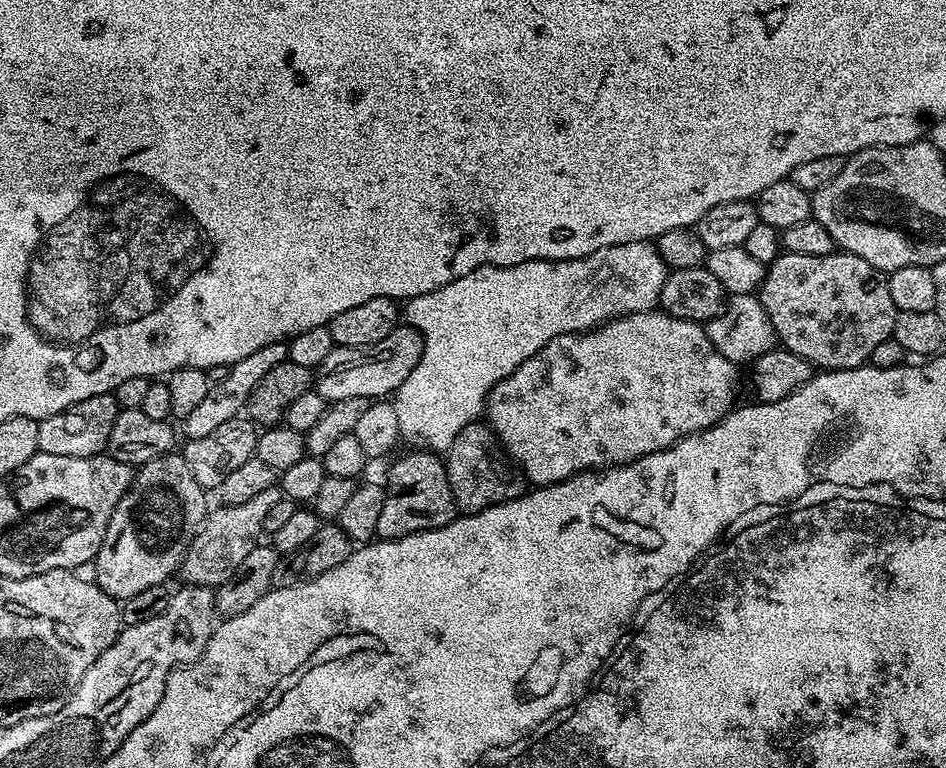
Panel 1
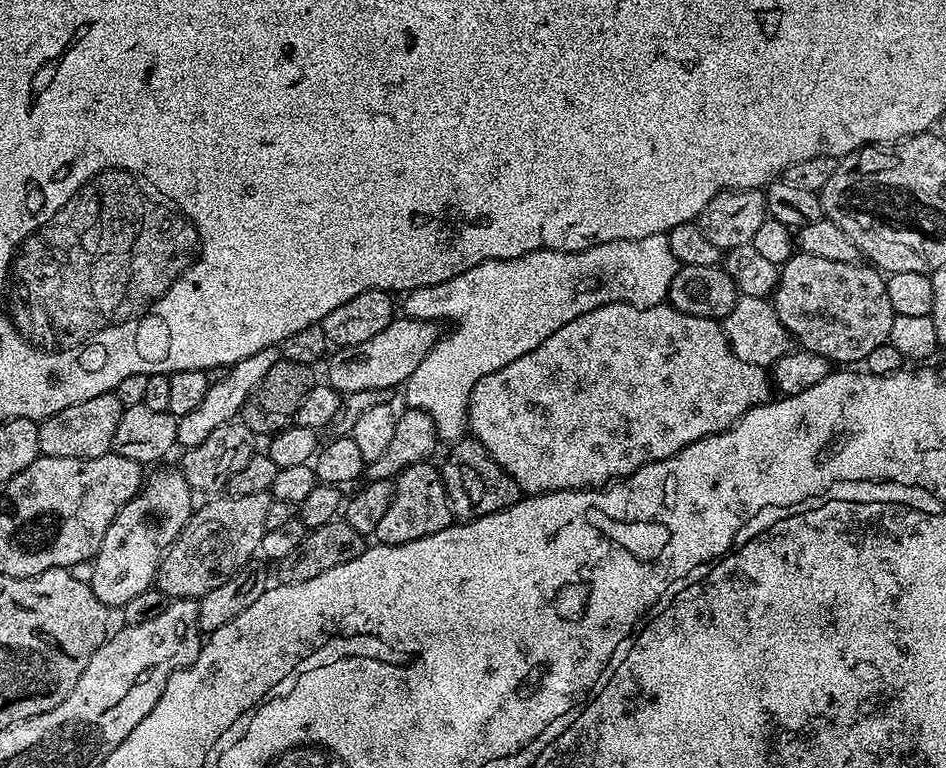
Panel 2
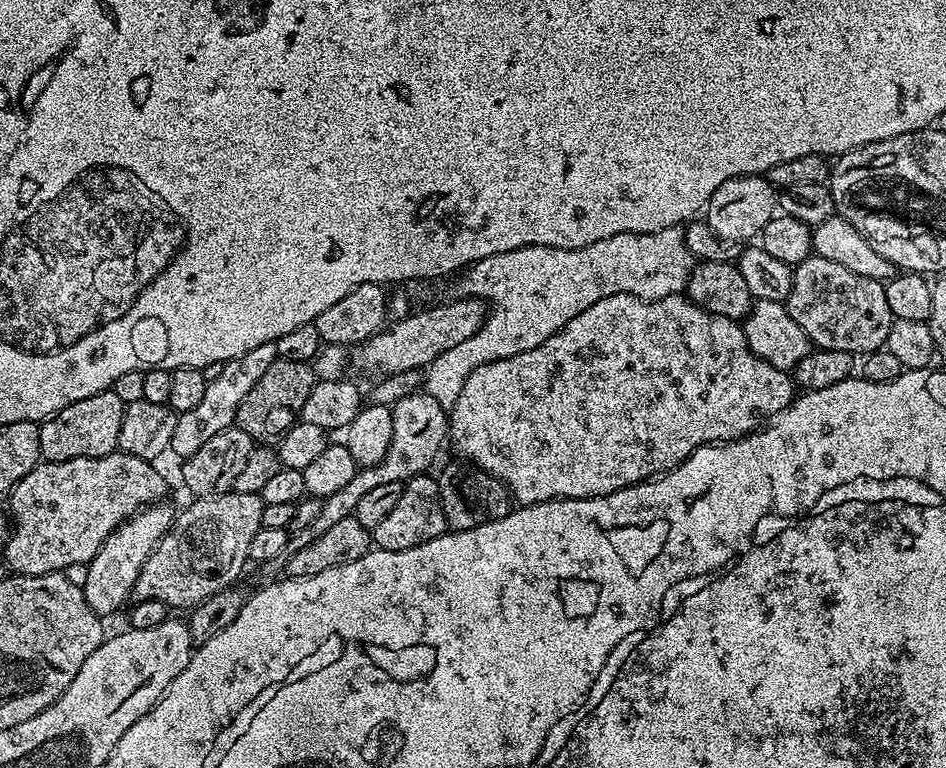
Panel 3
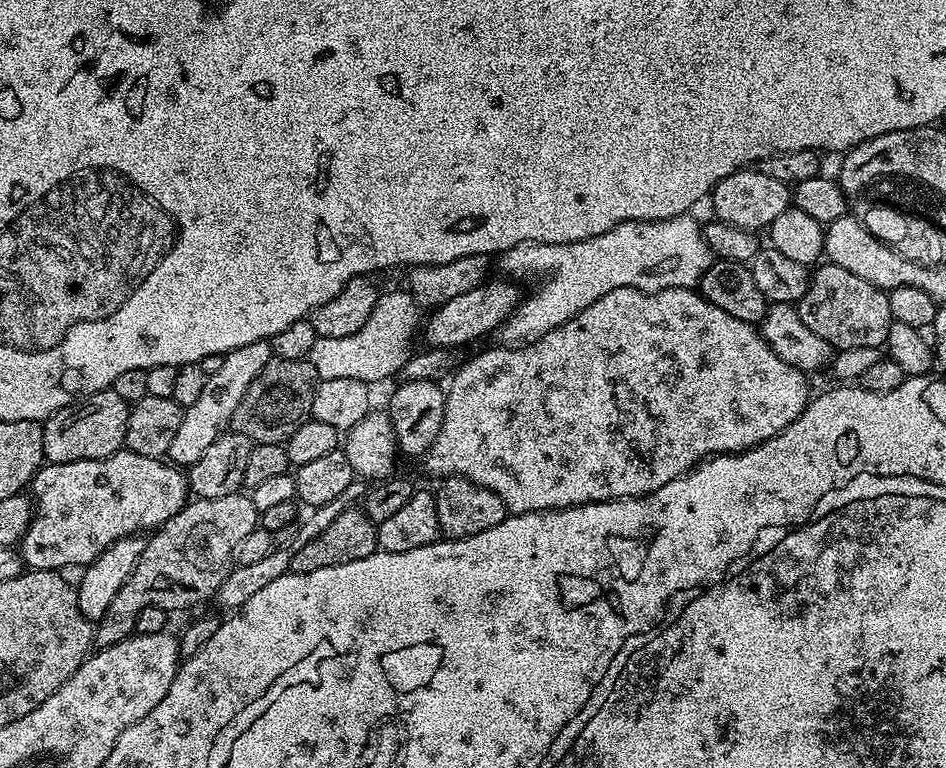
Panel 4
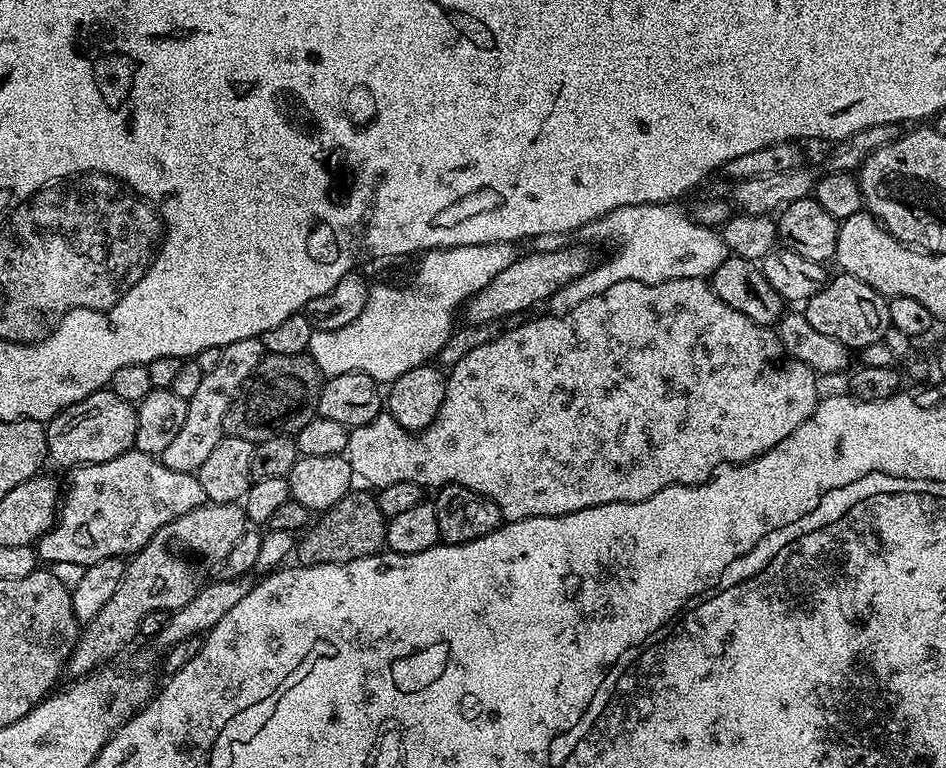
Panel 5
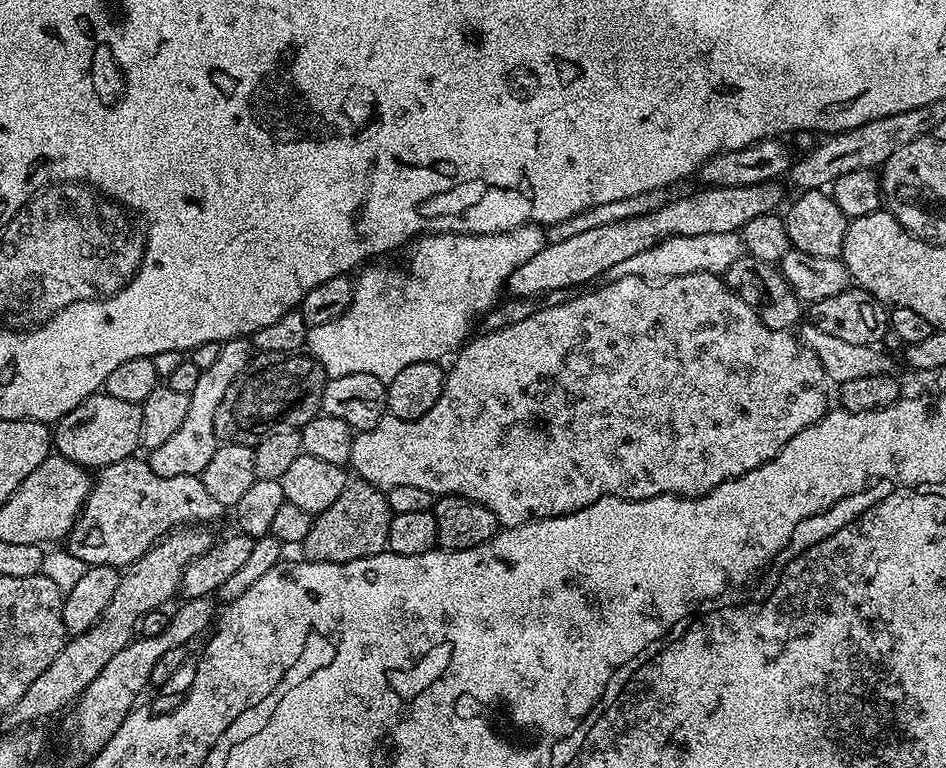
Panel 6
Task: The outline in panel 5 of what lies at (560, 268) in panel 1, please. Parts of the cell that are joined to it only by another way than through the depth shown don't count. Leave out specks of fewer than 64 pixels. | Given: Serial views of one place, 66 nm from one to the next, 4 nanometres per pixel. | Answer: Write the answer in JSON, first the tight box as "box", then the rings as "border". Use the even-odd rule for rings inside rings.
{"box":[550,203,729,314],"border":[[[679,203],[671,204],[639,204],[638,206],[622,206],[600,220],[587,224],[583,228],[583,235],[596,240],[601,236],[608,240],[613,236],[620,240],[620,249],[609,260],[604,260],[600,265],[589,267],[582,278],[562,286],[552,296],[550,301],[551,311],[559,314],[568,312],[578,302],[586,298],[594,298],[594,294],[602,294],[602,290],[610,290],[614,282],[646,282],[647,284],[661,284],[674,282],[678,278],[710,278],[722,262],[726,262],[729,250],[726,242],[720,237],[716,228],[708,228],[699,224],[691,216],[680,213]]]}

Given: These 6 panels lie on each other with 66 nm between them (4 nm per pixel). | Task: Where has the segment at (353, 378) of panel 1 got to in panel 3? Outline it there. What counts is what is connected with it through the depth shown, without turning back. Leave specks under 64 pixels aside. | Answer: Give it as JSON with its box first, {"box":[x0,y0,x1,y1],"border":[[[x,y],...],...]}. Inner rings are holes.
{"box":[351,296,489,378],"border":[[[466,296],[448,300],[445,304],[436,304],[433,308],[424,308],[421,312],[399,317],[391,326],[365,340],[351,355],[351,363],[371,378],[383,378],[390,374],[398,374],[402,370],[424,370],[438,358],[438,354],[446,354],[458,342],[466,342],[484,325],[489,307],[485,301],[476,296]]]}

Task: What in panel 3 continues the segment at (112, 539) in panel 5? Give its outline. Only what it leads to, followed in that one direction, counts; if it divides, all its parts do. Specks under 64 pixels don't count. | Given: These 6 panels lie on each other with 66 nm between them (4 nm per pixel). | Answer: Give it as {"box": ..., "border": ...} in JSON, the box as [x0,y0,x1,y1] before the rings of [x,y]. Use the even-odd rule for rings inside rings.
{"box":[2,450,165,576],"border":[[[119,450],[98,458],[70,458],[66,462],[41,462],[37,464],[34,470],[30,470],[30,474],[26,474],[26,478],[22,478],[22,482],[18,482],[18,486],[14,486],[11,496],[6,501],[7,507],[12,507],[12,512],[10,511],[8,543],[3,545],[2,556],[3,559],[7,560],[9,569],[21,576],[37,576],[47,572],[63,572],[66,566],[74,566],[75,564],[88,565],[94,558],[94,554],[98,554],[102,542],[106,542],[106,538],[110,538],[110,534],[117,526],[126,522],[129,516],[139,512],[140,509],[165,499],[164,480],[156,473],[156,467],[157,465],[151,460],[134,458],[134,454],[126,454]]]}

